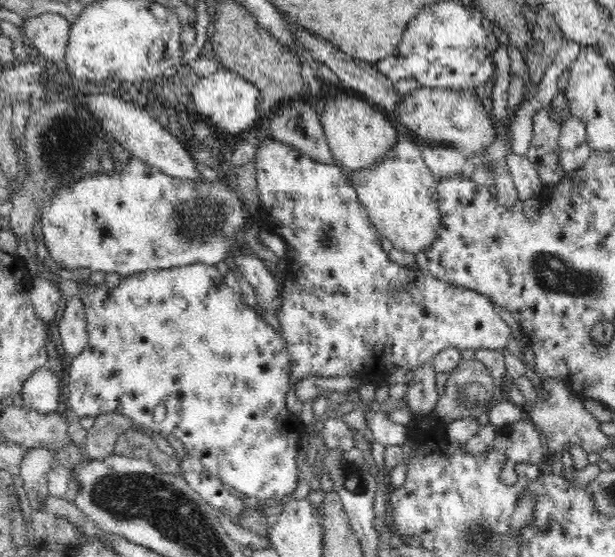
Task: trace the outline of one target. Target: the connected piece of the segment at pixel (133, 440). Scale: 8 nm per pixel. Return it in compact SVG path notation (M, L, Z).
M135 430L123 432L115 442L114 454L146 459L158 466L163 472L183 478L181 460L169 457L145 433L135 432Z

